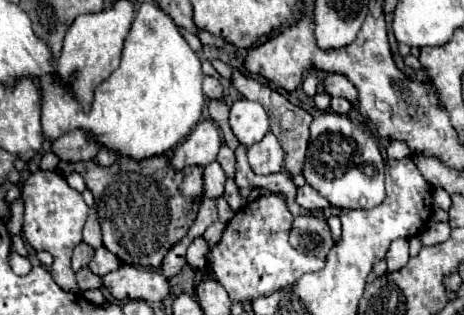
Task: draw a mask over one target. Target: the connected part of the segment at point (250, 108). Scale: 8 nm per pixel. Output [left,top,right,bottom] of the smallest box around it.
[230,98,268,146]

